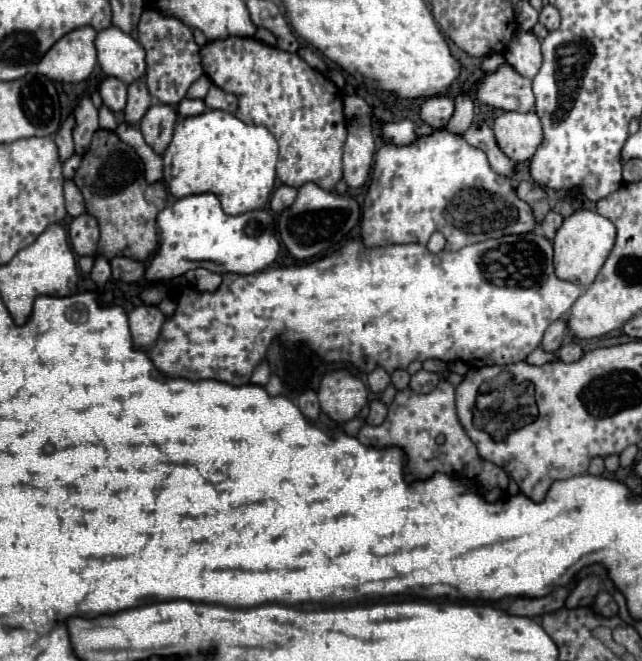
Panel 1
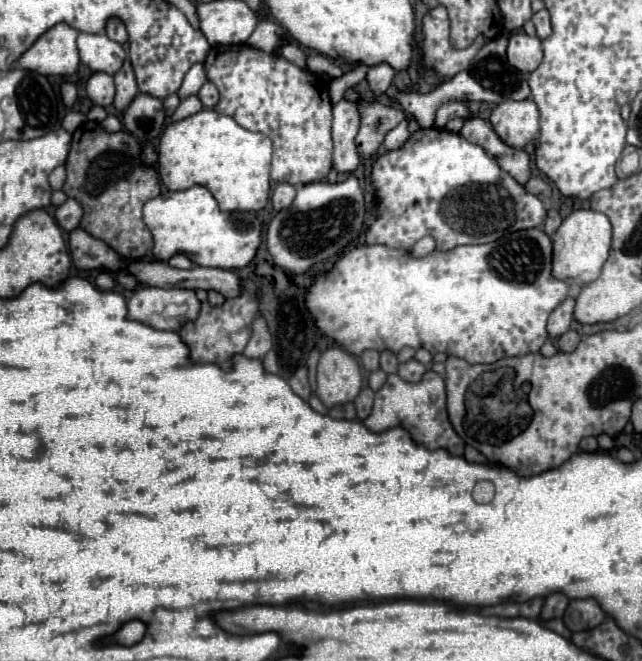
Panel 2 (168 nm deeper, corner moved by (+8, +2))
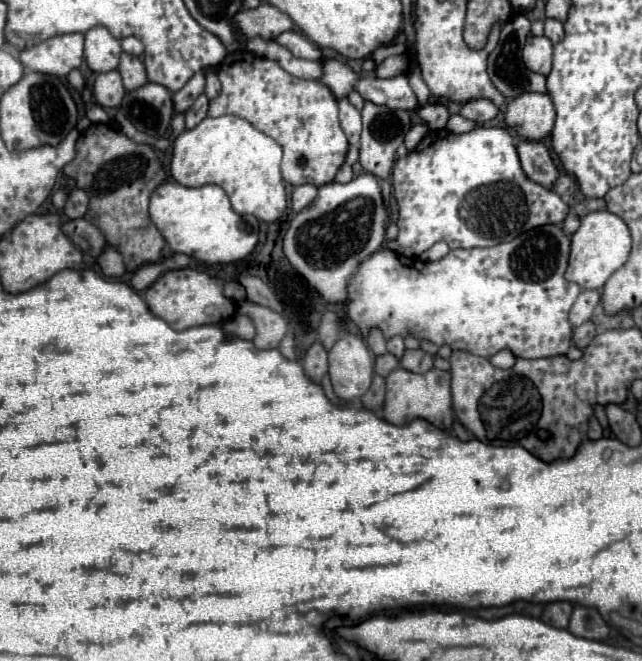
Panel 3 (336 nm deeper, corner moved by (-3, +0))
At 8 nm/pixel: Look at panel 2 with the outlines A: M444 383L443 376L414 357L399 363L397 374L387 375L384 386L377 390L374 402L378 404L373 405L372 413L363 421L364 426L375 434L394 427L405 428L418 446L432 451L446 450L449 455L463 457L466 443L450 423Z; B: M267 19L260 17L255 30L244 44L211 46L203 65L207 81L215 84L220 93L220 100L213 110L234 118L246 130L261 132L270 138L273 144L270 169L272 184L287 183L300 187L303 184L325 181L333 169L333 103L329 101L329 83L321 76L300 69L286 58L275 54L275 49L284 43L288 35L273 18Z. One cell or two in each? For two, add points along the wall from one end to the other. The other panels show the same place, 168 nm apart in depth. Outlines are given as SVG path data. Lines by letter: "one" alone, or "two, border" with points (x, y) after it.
A: two, border (428, 368), (417, 382), (406, 381), (397, 372)
B: two, border (245, 43), (260, 49), (274, 53)

